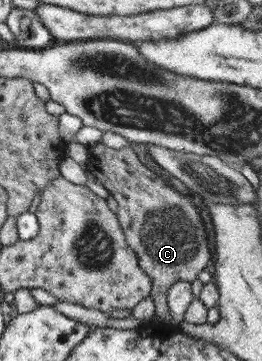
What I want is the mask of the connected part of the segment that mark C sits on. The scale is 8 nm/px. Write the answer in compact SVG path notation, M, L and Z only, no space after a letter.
M101 142L89 146L85 168L112 193L118 202L117 218L126 241L135 250L142 271L152 281L151 296L155 313L170 323L173 319L167 304L167 291L178 281L194 282L201 271L211 267L210 241L200 211L180 192L171 188L154 171L144 166L130 146L117 149Z

